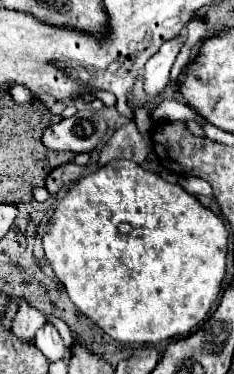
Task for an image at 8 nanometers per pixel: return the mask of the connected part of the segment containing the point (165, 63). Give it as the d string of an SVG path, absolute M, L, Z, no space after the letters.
M178 34L172 40L164 42L160 46L160 50L148 60L146 68L144 68L144 92L154 98L158 96L166 86L168 86L168 76L170 76L170 68L184 44L186 36Z

